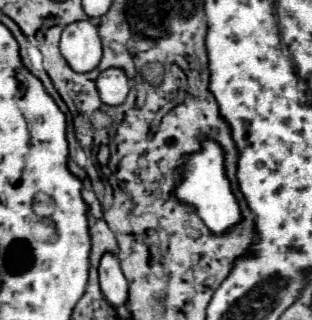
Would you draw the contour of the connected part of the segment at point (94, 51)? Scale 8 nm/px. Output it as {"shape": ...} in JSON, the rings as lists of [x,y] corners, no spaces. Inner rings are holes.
{"shape":[[[72,22],[64,28],[60,52],[74,72],[90,72],[100,64],[102,44],[96,26],[90,22]]]}

